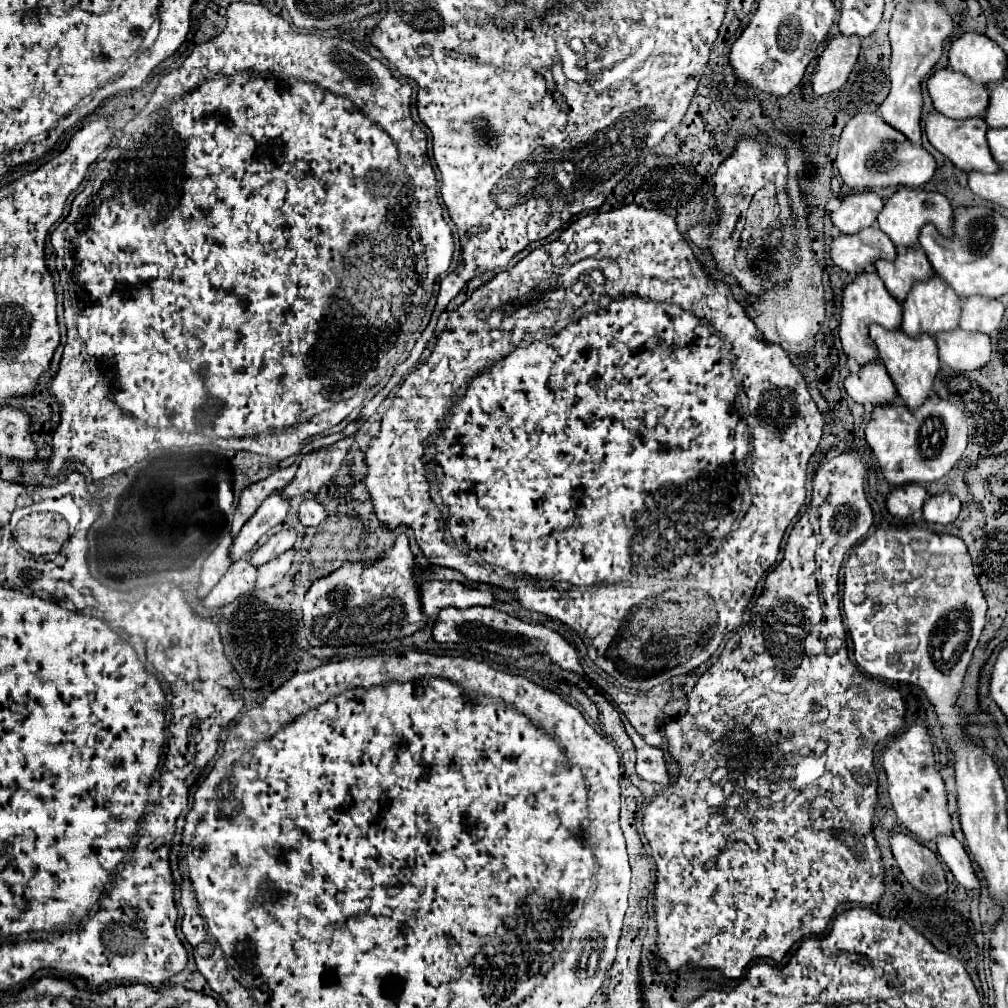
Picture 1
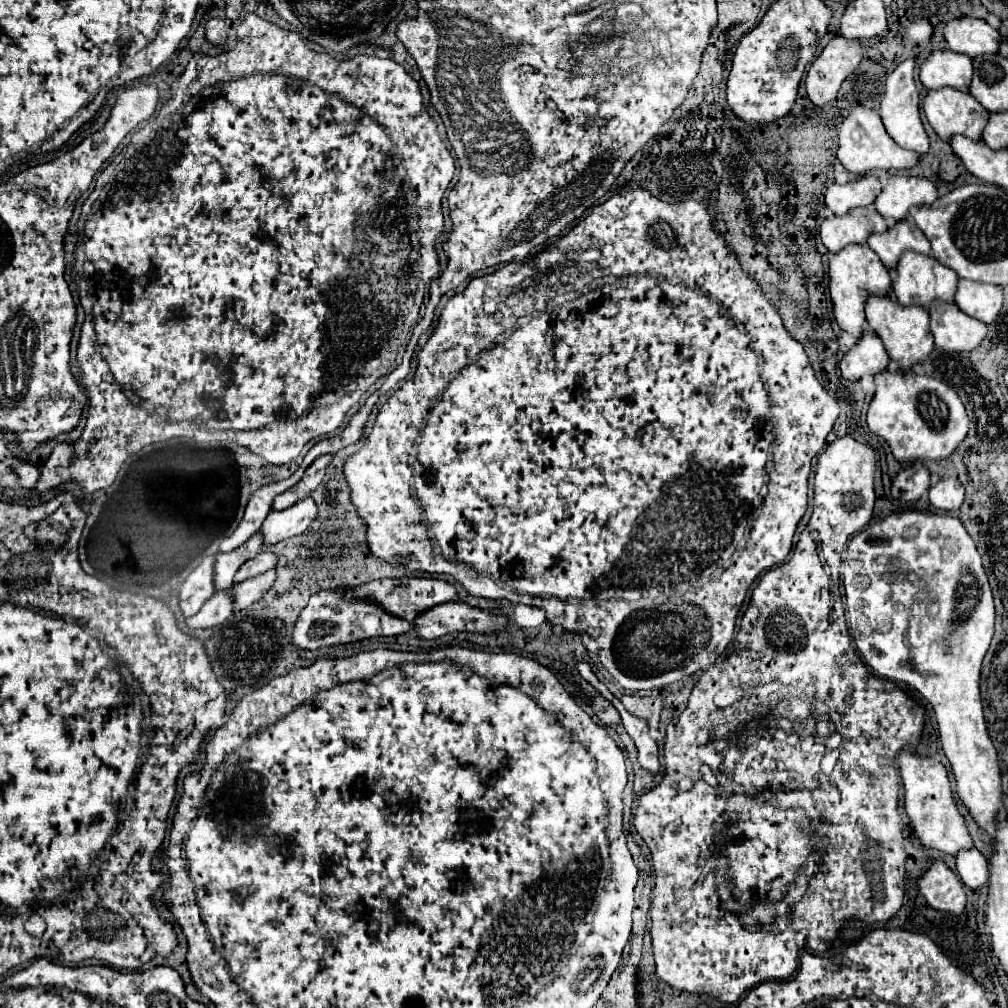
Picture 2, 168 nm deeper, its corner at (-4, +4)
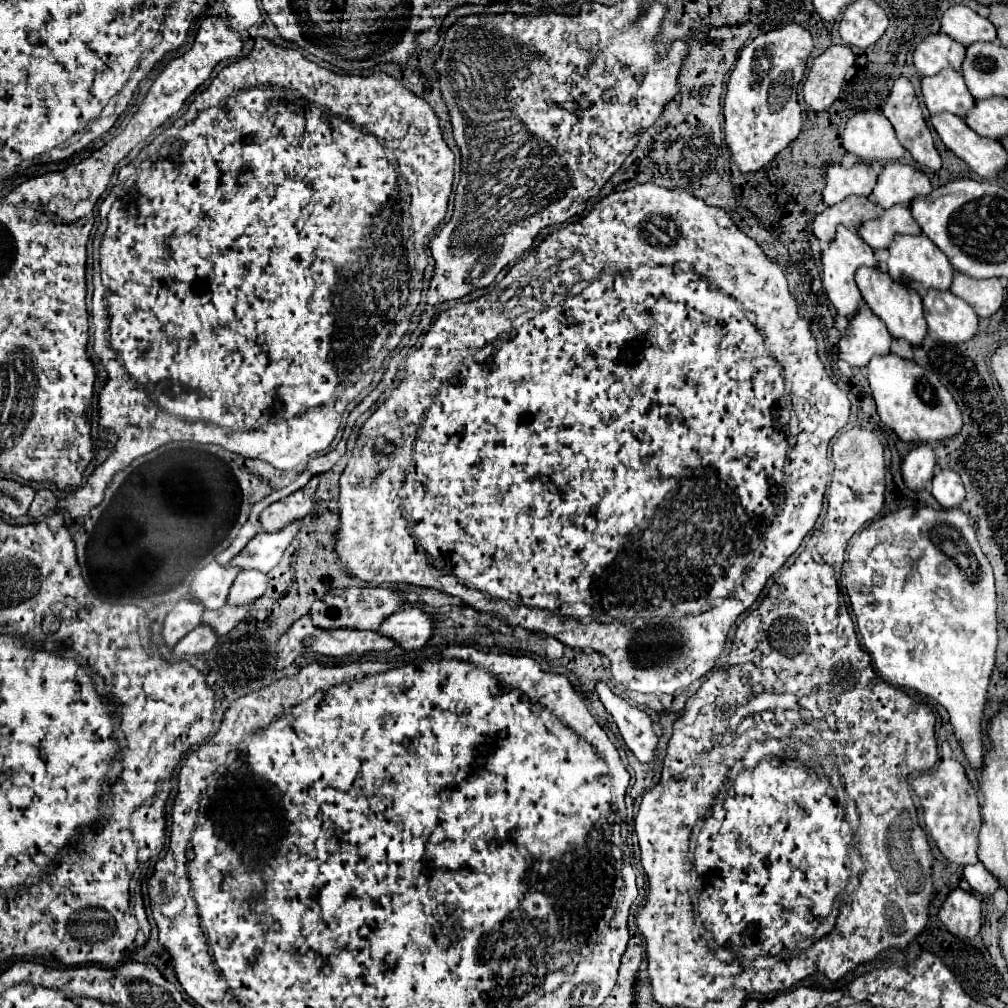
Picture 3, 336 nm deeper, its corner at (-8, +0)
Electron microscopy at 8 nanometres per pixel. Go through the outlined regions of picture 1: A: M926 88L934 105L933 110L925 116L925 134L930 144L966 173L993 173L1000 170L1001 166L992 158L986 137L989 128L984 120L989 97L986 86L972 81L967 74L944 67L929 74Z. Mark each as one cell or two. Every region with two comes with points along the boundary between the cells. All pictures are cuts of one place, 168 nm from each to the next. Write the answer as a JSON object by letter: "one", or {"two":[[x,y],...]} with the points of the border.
{"A":{"two":[[933,110],[940,111],[956,119],[970,116],[983,119]]}}

